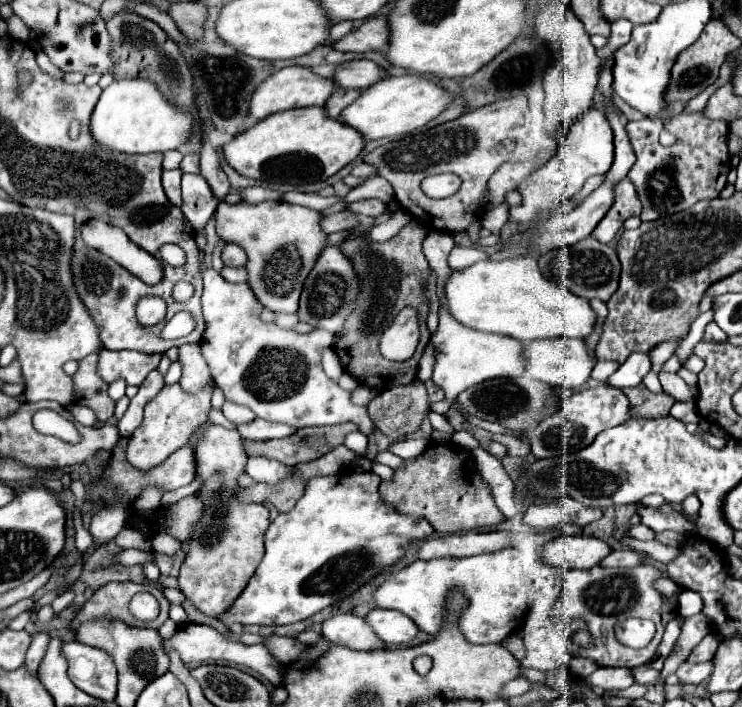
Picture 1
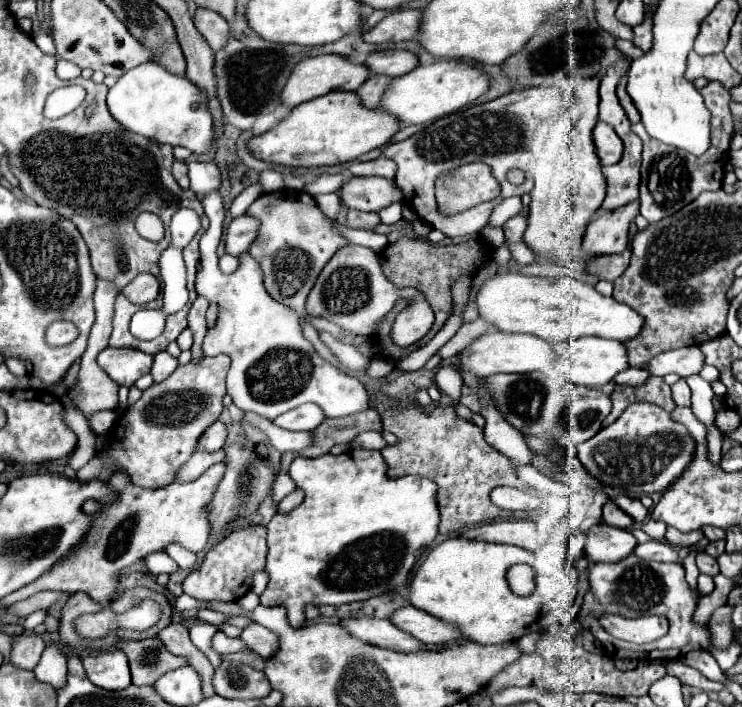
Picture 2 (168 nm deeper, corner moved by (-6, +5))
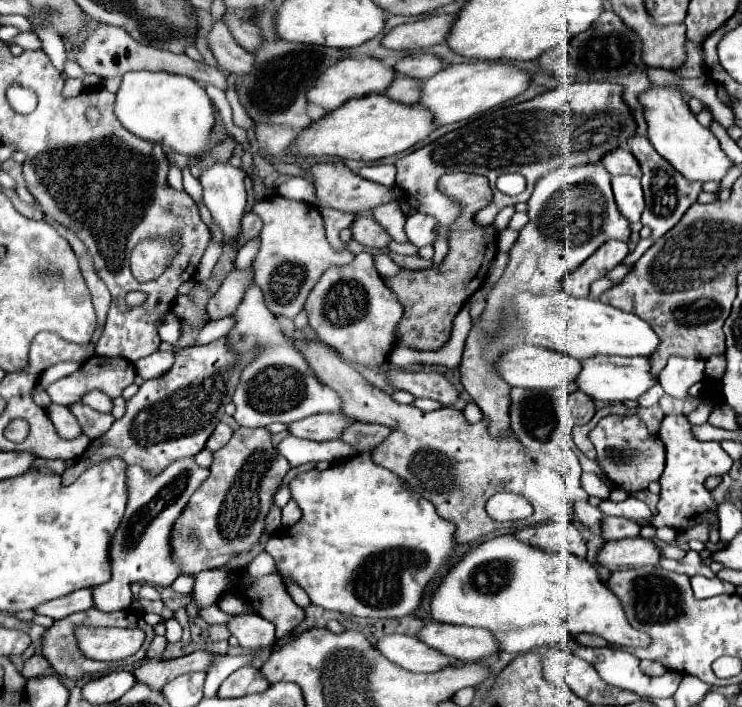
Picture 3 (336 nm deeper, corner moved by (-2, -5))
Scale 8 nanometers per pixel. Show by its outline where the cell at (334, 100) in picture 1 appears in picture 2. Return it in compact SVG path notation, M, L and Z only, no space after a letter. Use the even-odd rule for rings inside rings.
M370 76L358 90L356 94L362 98L362 104L366 108L376 108L388 90L388 84L392 82L390 76Z

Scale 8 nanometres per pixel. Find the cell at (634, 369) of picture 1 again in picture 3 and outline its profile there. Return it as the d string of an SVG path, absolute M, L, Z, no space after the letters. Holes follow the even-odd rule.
M672 356L666 364L666 368L660 372L658 382L664 388L668 396L674 396L684 402L686 414L694 412L698 408L698 402L692 400L688 390L704 380L704 360L696 358L676 358Z

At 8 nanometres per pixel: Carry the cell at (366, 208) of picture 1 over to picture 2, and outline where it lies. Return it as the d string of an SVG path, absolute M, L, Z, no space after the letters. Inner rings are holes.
M352 176L340 190L340 200L348 208L378 212L394 202L404 202L394 180L382 176Z

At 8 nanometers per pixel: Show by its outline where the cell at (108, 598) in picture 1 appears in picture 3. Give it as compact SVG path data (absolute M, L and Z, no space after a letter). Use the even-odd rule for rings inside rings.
M90 608L86 612L76 612L76 614L70 614L62 620L56 620L46 632L44 632L44 638L42 638L42 654L46 656L46 660L52 664L52 668L56 670L56 674L60 676L68 676L72 680L76 678L82 678L82 676L88 676L88 674L100 674L100 672L106 672L106 670L116 670L116 668L122 668L122 666L130 666L134 662L140 662L146 658L146 650L148 646L144 644L134 656L126 658L126 660L118 660L118 662L94 662L94 660L88 660L84 658L84 654L80 654L80 650L76 650L76 638L74 638L74 626L78 624L86 624L86 622L112 622L112 624L86 624L86 626L118 626L118 628L128 628L128 626L136 626L136 628L142 628L146 632L146 640L144 642L152 642L152 638L156 636L154 634L154 628L150 624L144 622L144 618L136 616L138 612L134 610L120 610L120 612L112 612L112 614L104 614L96 608Z

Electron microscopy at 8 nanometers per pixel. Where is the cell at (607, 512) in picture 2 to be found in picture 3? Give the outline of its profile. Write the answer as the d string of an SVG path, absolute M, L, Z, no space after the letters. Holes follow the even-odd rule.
M604 516L602 518L602 538L604 540L620 540L628 536L638 536L640 526L628 518L620 516Z

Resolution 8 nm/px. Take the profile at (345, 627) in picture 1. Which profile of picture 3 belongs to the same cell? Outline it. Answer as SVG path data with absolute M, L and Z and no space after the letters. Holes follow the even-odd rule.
M384 634L374 644L390 662L410 670L410 672L436 672L452 662L454 658L448 658L440 654L438 650L432 650L424 646L418 638L406 636L406 634Z

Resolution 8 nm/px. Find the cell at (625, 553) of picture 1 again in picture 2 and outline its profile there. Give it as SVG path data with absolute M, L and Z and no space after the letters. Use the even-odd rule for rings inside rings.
M646 542L638 544L634 550L636 556L644 560L656 560L656 562L680 562L678 550L666 542Z

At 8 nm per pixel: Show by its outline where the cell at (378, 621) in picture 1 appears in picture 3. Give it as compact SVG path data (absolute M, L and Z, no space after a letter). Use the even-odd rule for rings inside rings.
M428 622L418 630L416 638L426 646L446 656L458 658L462 662L476 662L498 652L498 646L492 634L480 628Z

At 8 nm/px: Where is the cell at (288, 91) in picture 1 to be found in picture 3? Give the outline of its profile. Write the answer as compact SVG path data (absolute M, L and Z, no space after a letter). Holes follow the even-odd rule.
M344 58L344 60L338 60L328 70L324 70L314 80L314 84L306 92L306 100L308 100L308 104L320 106L324 110L334 110L334 108L342 106L346 100L362 98L362 96L370 96L370 94L382 94L390 86L394 76L396 76L396 72L390 66L384 66L376 58L360 58L360 60Z

